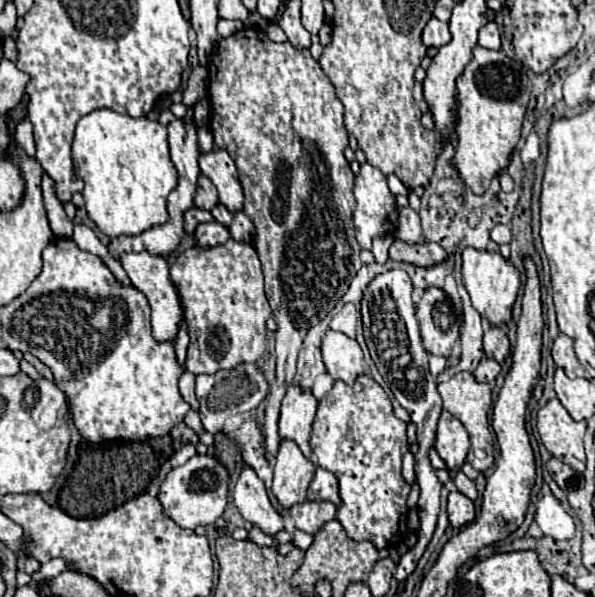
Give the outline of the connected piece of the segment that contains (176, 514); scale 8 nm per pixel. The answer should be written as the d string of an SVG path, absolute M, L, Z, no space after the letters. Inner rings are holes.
M195 454L183 466L173 468L161 484L159 502L169 518L173 518L181 528L197 528L213 524L227 508L229 492L229 472L215 456Z

